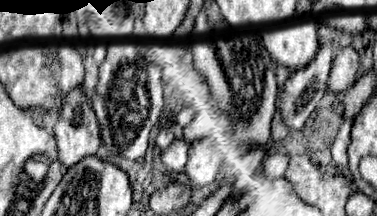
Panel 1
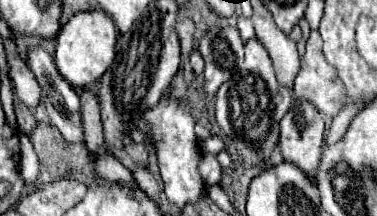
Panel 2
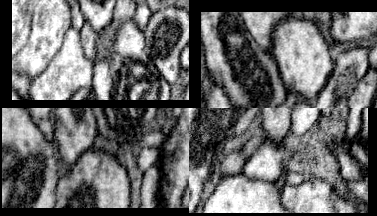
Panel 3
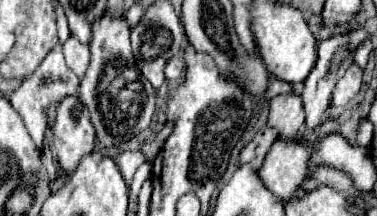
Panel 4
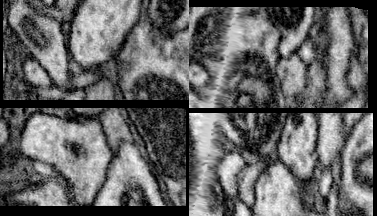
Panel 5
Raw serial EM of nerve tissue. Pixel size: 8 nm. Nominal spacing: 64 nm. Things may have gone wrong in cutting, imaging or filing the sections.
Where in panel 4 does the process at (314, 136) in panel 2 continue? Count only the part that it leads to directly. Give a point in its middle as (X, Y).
(73, 134)

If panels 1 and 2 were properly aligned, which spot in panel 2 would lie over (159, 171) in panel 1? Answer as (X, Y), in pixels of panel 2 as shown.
(218, 180)

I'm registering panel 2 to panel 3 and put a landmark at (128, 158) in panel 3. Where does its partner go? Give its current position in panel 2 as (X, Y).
(249, 166)

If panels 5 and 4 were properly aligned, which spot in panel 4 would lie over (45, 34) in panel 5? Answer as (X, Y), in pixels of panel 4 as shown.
(335, 48)

